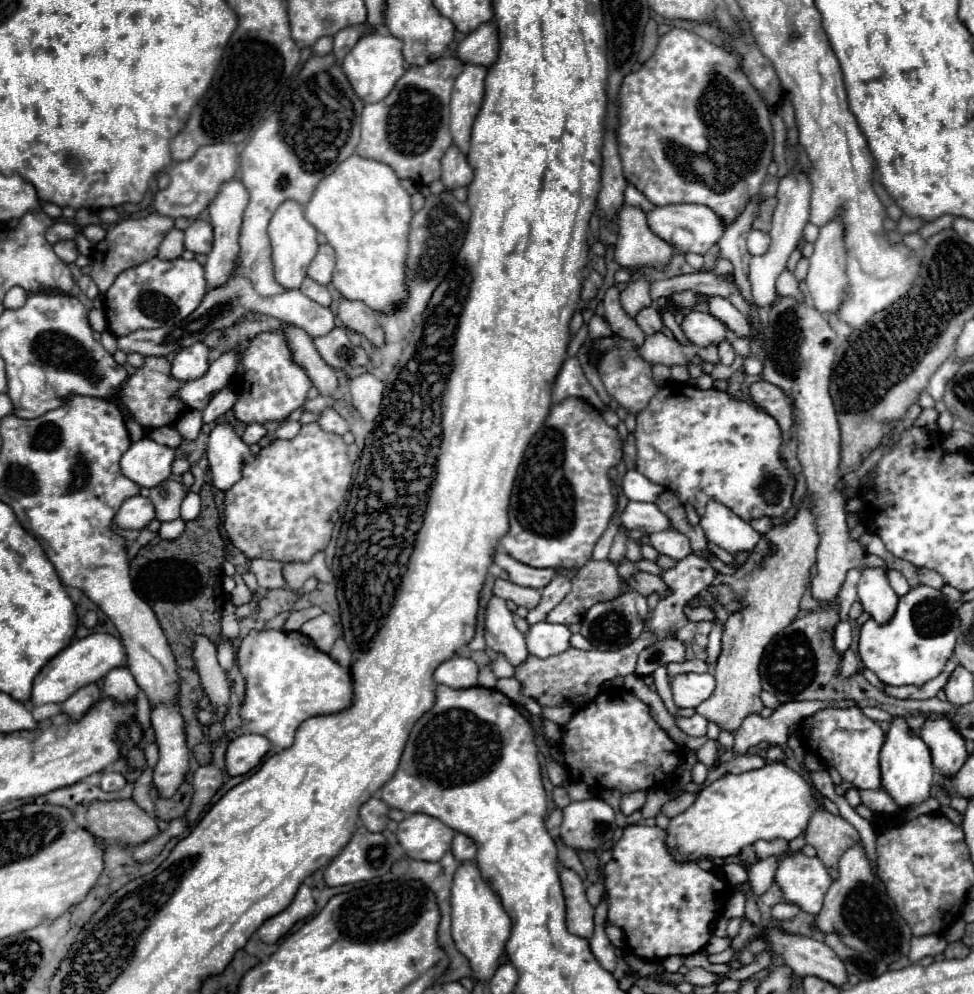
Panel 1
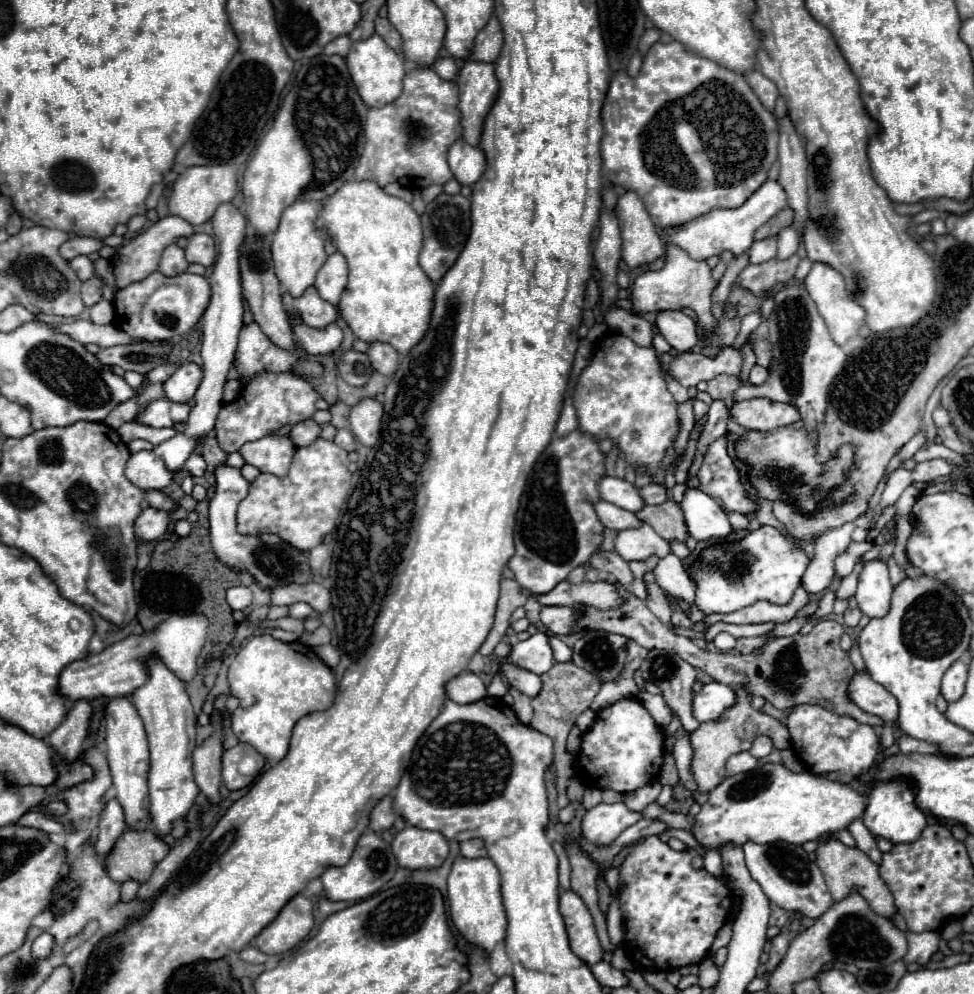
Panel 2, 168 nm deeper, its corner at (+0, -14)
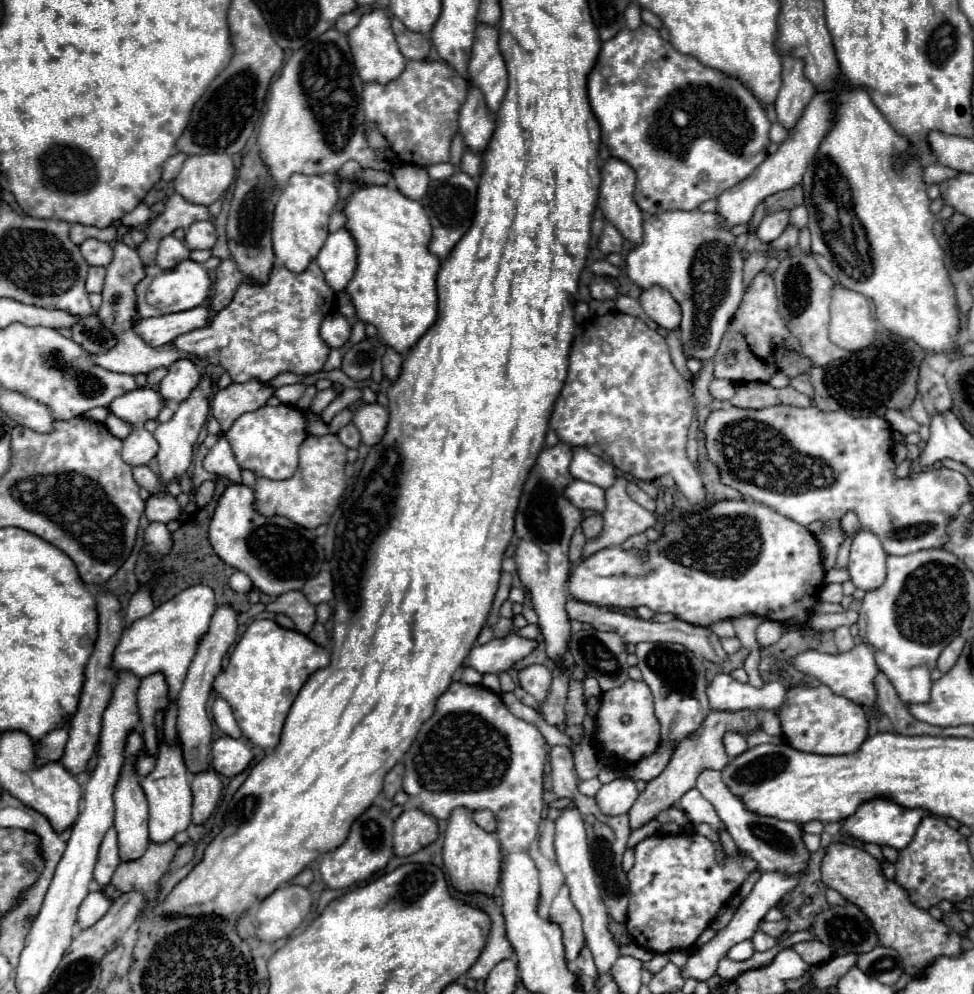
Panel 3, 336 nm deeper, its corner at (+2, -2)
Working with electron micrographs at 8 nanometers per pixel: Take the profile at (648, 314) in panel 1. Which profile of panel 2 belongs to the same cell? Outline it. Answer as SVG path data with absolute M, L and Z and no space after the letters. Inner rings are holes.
M614 308L614 310L606 312L604 320L606 320L608 328L612 328L612 332L628 336L634 344L652 346L650 342L654 338L654 326L646 318L642 318L638 314L630 314L624 308Z

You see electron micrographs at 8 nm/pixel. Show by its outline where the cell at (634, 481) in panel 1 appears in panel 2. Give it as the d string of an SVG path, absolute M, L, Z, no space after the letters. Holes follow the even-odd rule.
M604 476L600 482L600 494L602 494L602 500L616 504L630 512L640 512L646 506L640 492L636 490L636 486L632 486L624 478Z

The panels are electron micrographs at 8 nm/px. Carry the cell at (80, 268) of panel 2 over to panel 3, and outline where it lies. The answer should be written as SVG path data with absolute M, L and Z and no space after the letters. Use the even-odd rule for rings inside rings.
M86 240L80 244L80 250L90 266L108 266L112 262L112 244L102 240Z

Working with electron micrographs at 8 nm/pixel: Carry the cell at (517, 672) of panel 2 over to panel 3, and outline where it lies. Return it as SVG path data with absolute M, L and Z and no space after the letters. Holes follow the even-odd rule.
M534 664L520 670L520 686L538 702L544 702L552 684L552 672L546 666Z

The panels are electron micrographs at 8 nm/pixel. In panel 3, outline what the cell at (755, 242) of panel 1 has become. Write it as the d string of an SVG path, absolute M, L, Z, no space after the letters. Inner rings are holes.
M778 210L778 212L774 212L774 214L768 214L768 216L762 220L762 224L758 226L756 236L758 236L762 242L770 244L772 240L776 240L776 238L784 232L784 228L788 226L788 218L790 218L790 210Z

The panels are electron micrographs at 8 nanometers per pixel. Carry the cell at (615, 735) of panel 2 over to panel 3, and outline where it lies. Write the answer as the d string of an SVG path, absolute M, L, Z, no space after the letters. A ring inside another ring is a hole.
M628 680L624 686L618 686L616 690L608 690L602 694L602 704L596 716L596 738L602 744L604 750L612 752L616 758L626 762L638 762L640 758L646 758L652 754L660 742L660 724L654 716L652 706L652 692L648 690L646 682ZM628 714L632 720L630 724L622 724L622 716Z

